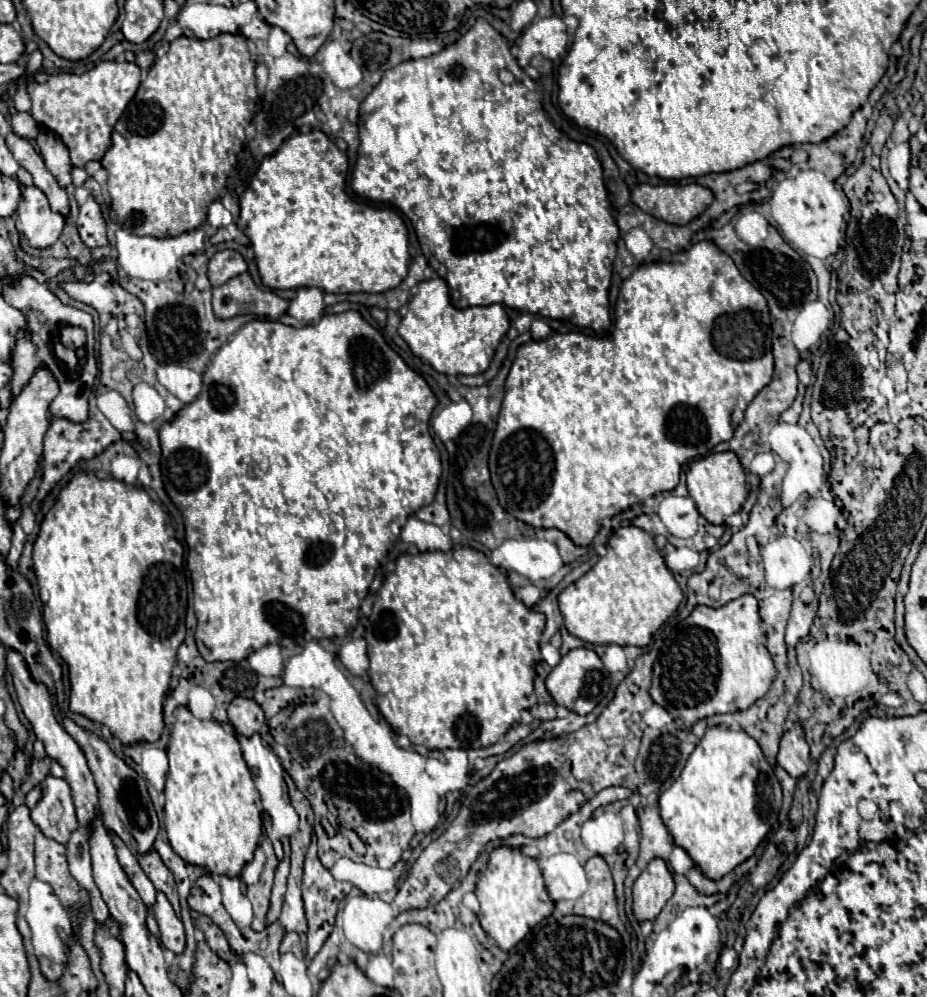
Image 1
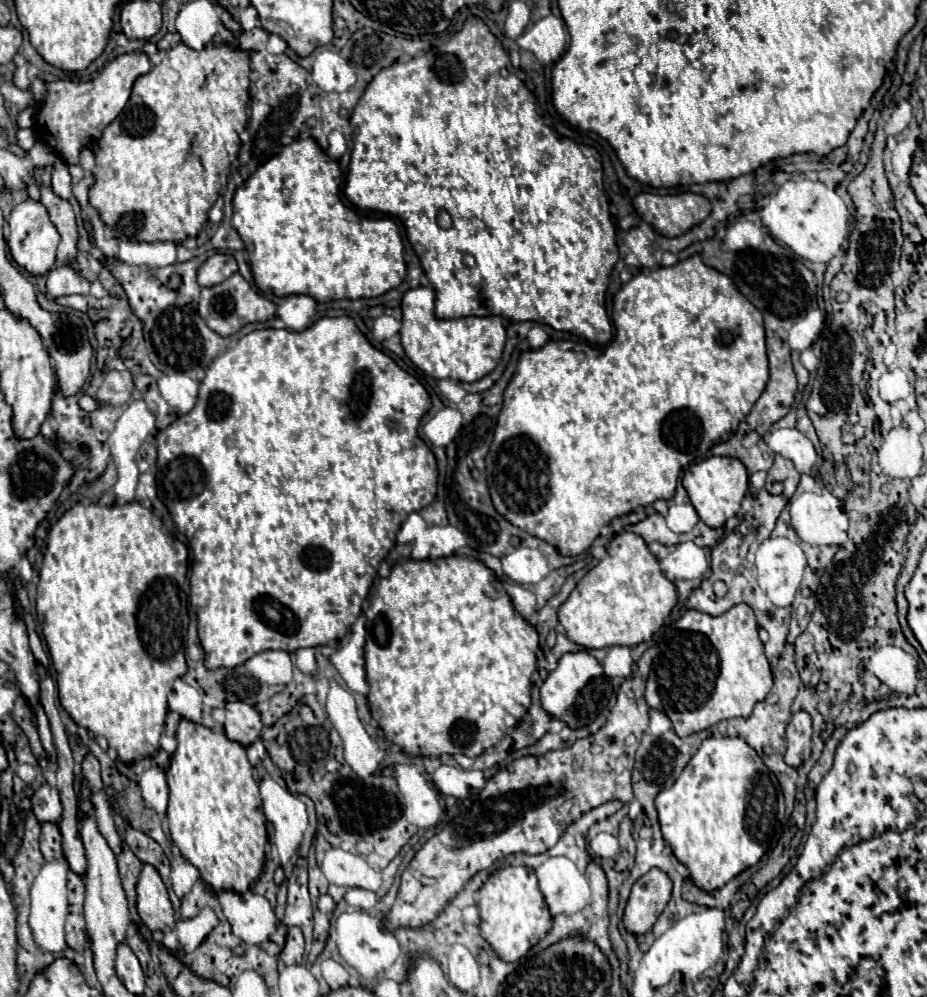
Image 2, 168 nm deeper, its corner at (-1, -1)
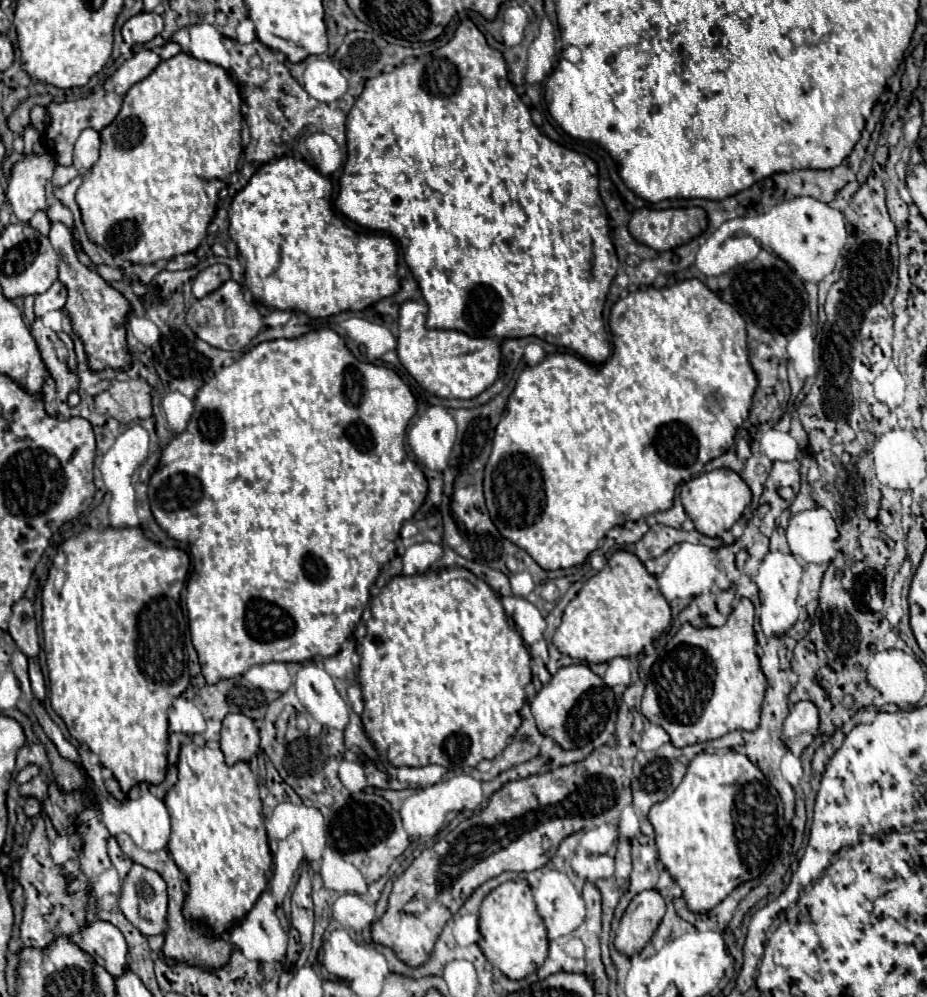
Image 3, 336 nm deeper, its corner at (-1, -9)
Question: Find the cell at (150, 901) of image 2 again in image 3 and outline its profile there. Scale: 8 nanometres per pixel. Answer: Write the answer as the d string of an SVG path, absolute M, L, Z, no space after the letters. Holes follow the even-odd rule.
M132 864L130 872L126 874L122 882L122 892L120 892L120 910L128 918L130 924L134 924L142 934L152 936L152 934L164 934L166 932L166 882L162 876L150 868L144 868L140 864Z

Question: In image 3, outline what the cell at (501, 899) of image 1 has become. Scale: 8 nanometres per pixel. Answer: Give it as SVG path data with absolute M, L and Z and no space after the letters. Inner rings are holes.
M504 882L492 890L480 906L480 950L486 960L510 980L534 974L546 960L548 936L542 918L536 912L530 886L526 882Z

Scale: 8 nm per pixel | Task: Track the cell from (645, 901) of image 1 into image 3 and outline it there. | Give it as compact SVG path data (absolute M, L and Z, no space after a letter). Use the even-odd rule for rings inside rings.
M656 890L640 892L630 902L630 906L626 908L620 920L614 938L616 950L622 952L624 956L632 956L640 952L656 932L664 912L666 912L664 898Z

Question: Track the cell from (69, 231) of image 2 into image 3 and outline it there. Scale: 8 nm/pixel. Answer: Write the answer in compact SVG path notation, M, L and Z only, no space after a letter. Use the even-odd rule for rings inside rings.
M52 224L50 242L54 250L60 254L60 276L58 278L68 290L64 312L70 316L76 336L84 344L90 368L94 372L102 372L106 368L130 370L132 354L126 344L126 322L132 312L132 304L118 290L114 290L100 274L90 272L84 264L80 264L74 252L74 244L72 244L72 232L64 224Z

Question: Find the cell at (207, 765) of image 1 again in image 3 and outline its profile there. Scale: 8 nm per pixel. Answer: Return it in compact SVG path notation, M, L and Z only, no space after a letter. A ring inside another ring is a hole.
M188 742L182 746L178 760L178 782L166 794L164 804L172 820L172 836L168 842L168 852L172 854L176 866L186 876L188 892L184 898L182 914L190 922L208 924L210 936L222 936L232 924L240 922L250 908L256 904L260 894L268 886L266 872L270 870L272 856L268 848L262 800L258 794L258 778L246 762L228 766L220 748L196 746Z

